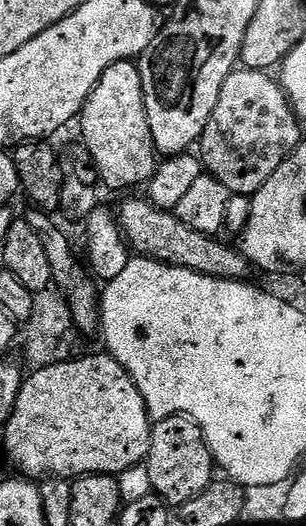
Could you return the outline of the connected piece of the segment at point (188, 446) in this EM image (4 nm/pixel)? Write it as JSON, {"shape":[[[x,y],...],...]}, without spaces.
{"shape":[[[172,415],[156,420],[149,433],[149,483],[154,492],[170,505],[191,501],[214,482],[213,454],[194,419],[186,415]]]}

